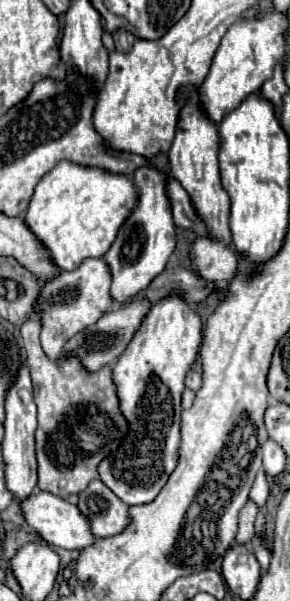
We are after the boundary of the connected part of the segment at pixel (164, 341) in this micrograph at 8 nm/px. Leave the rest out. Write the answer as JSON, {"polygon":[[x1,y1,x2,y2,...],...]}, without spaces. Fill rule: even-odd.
{"polygon":[[169,296,149,310,141,328,129,342,127,350,121,354,117,364,113,366,113,382,119,398,121,414,127,418,127,434,123,436,119,448,99,462,97,472,99,480,127,506,147,504,151,502,159,490,165,486,169,474,175,470,177,452,179,452,179,422,181,422,181,394,183,380,189,372,201,344,201,320,197,312,193,312,179,296]]}

